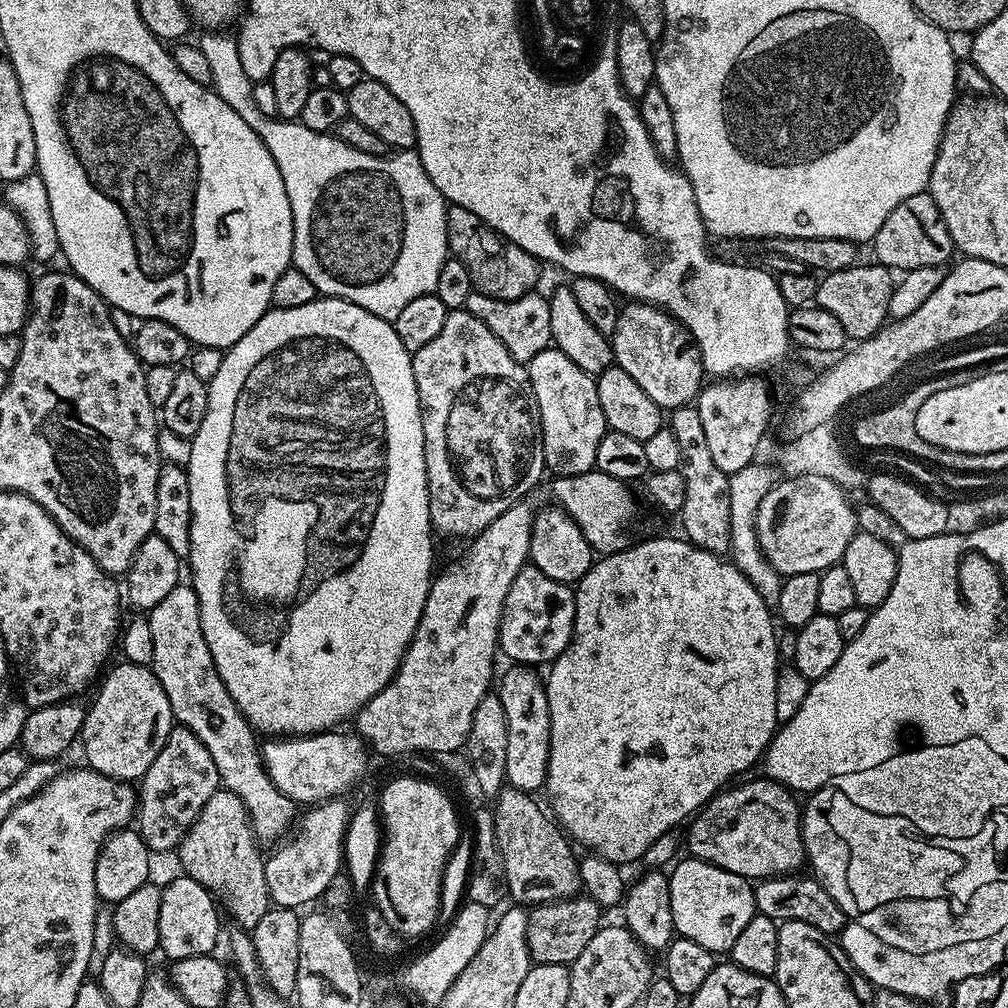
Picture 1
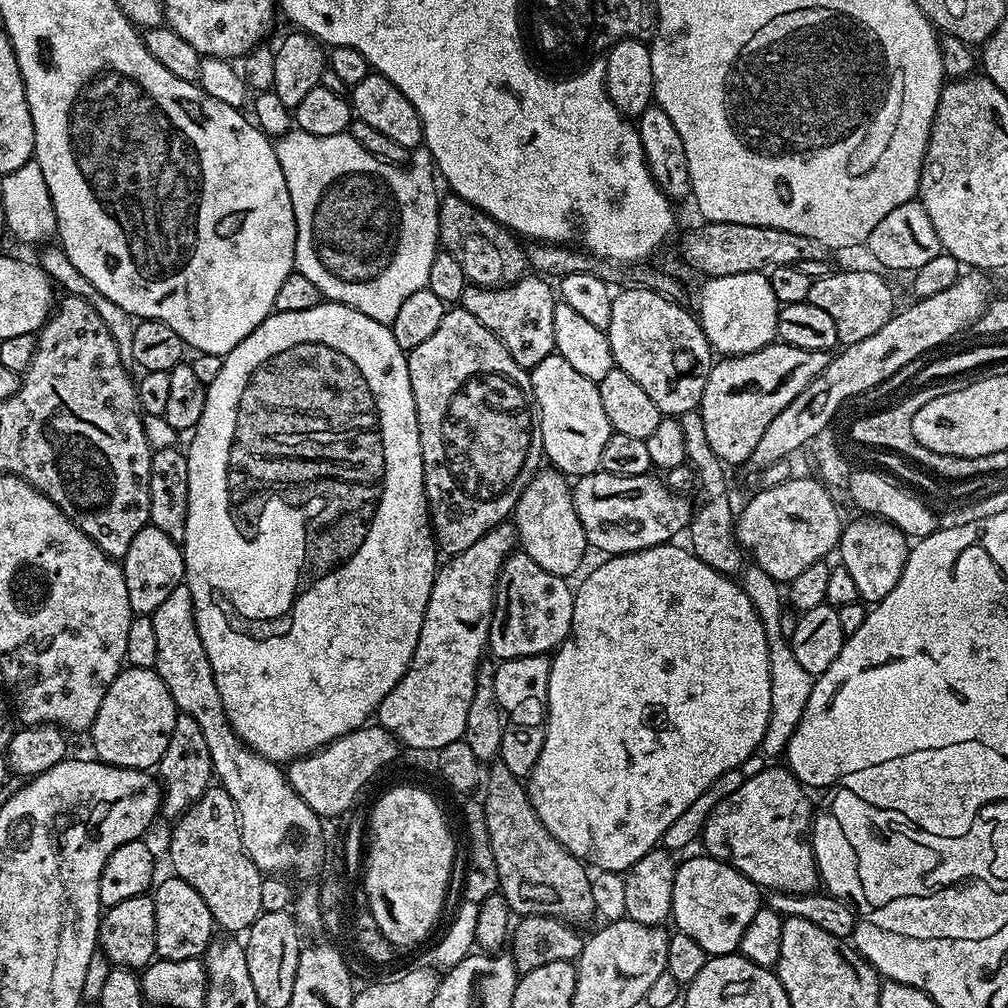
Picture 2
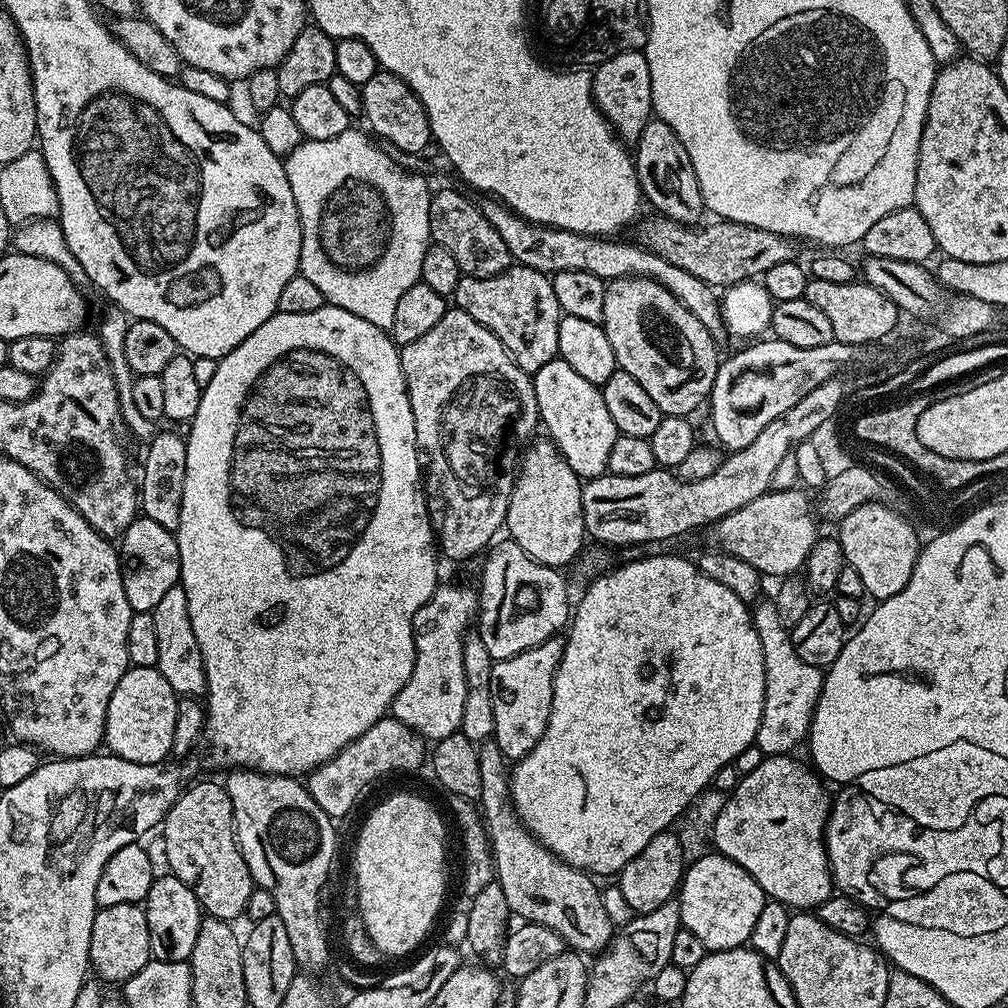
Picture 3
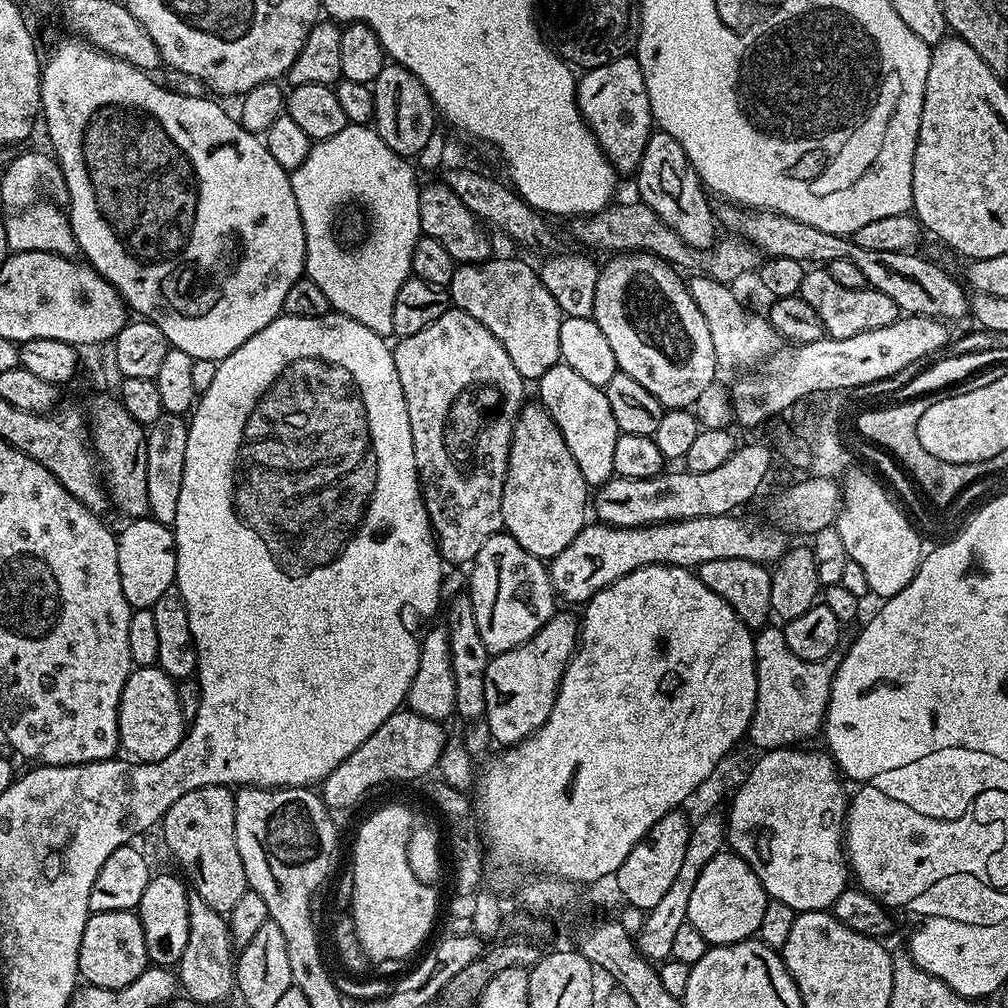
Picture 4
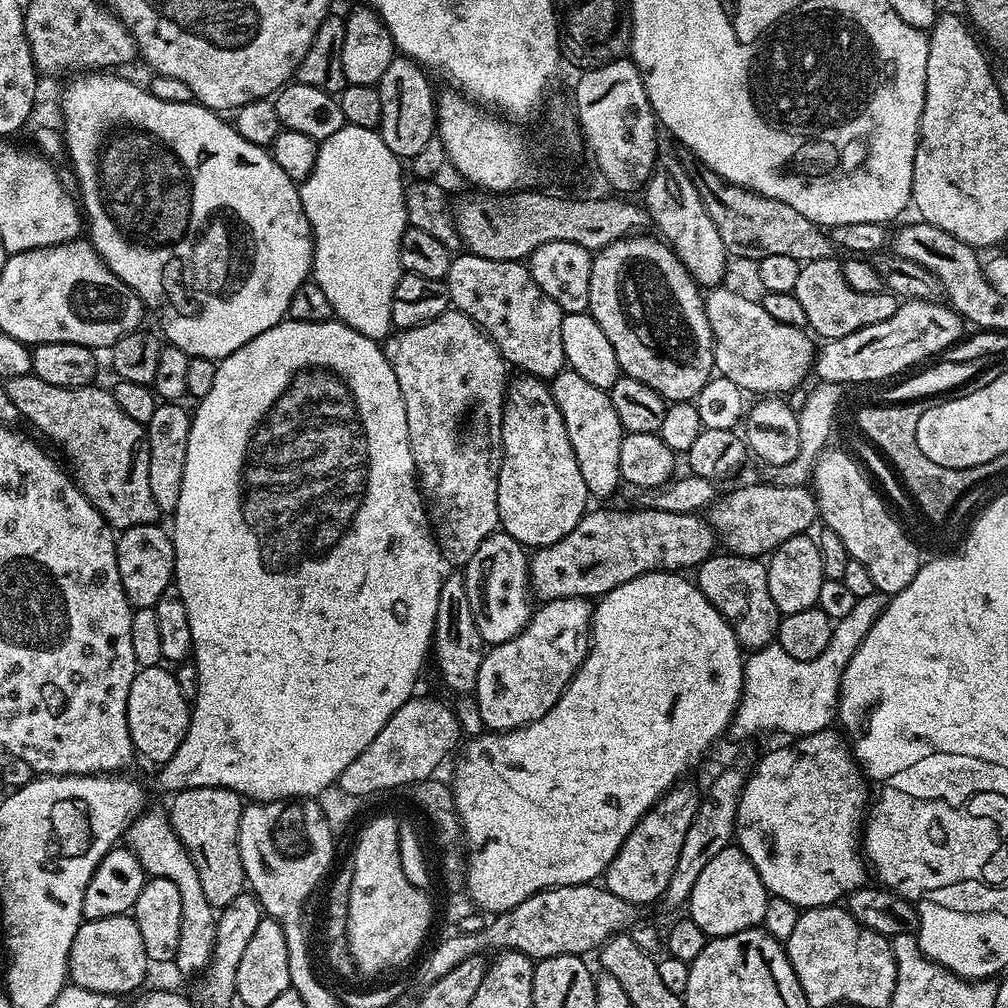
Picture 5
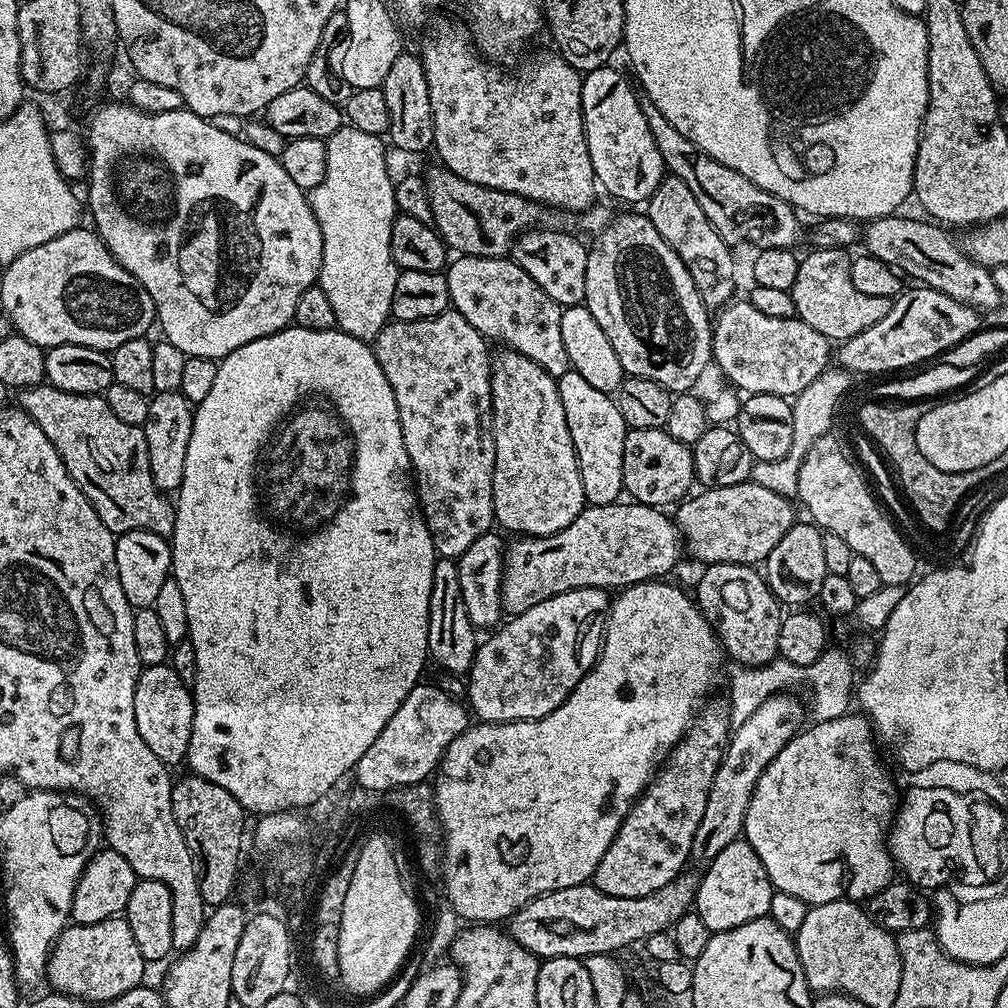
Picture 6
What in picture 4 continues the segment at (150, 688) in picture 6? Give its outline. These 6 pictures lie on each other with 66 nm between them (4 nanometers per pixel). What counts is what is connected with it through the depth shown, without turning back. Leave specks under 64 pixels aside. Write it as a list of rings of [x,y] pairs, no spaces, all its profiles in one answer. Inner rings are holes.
[[[159,666],[151,668],[133,667],[126,678],[118,710],[120,748],[129,757],[145,764],[153,764],[170,754],[184,737],[186,721],[176,693],[177,681],[168,676]]]

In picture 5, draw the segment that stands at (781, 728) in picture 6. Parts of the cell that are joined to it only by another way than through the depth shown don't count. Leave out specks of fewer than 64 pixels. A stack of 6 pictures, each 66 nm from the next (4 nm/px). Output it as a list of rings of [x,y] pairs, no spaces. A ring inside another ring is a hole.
[[[728,768],[720,772],[712,780],[708,793],[703,793],[698,810],[694,814],[694,822],[690,822],[690,830],[686,830],[686,842],[682,842],[682,850],[678,854],[678,866],[668,883],[662,897],[663,903],[672,908],[683,909],[694,890],[694,882],[698,882],[698,874],[724,848],[733,843],[736,834],[736,811],[740,795],[744,789],[745,773],[736,768]]]

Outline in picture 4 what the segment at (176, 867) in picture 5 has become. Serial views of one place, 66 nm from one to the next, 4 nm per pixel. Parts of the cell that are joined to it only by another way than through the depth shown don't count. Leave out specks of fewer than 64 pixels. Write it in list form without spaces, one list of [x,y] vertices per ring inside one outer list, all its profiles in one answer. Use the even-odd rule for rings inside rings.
[[[195,894],[189,895],[188,909],[190,936],[186,938],[186,950],[182,950],[178,965],[179,987],[185,997],[196,1000],[203,1006],[220,1004],[228,995],[233,995],[236,986],[234,945],[229,921],[221,913],[206,906],[206,902],[202,902],[202,898]]]

